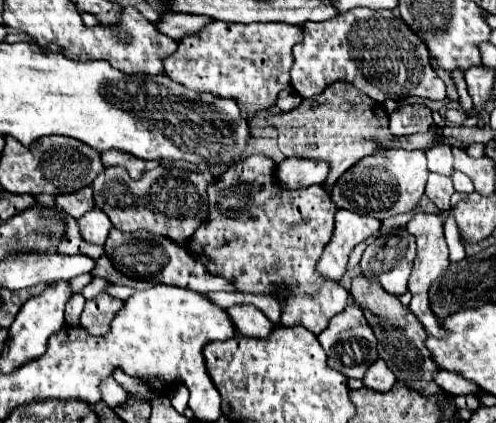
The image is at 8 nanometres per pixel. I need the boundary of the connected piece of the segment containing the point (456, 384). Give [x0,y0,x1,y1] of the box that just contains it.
[434,370,480,396]

